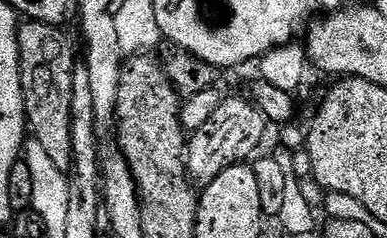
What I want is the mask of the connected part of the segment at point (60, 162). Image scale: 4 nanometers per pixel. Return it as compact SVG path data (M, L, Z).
M24 21L19 28L19 79L30 137L65 172L71 168L71 97L75 91L75 54L57 26Z

